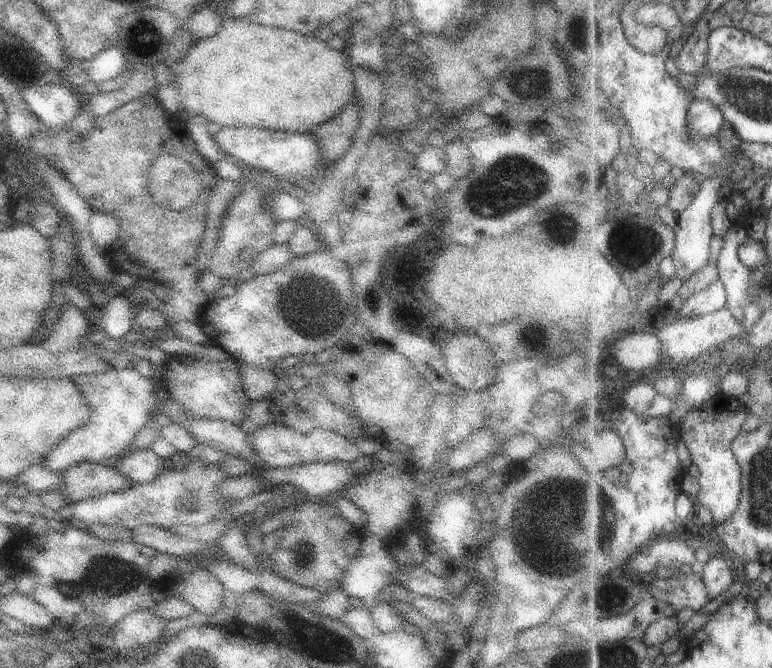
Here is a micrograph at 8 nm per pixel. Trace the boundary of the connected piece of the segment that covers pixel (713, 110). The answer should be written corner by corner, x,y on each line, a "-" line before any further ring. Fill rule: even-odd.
697,100
690,106
688,122
690,122
694,140
712,138
718,135
726,124
722,110
714,102
708,102
708,100

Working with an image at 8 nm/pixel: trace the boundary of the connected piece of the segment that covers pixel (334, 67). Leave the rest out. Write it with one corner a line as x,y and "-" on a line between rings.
226,16
222,28
210,38
204,40
196,40
195,44
190,48
182,60
182,64
178,66
179,72
176,76
176,88
178,90
181,108
183,108
192,118
204,116
210,122
214,129
221,127
258,127
258,128
274,128
274,130
282,130
284,132
313,132
322,126
324,122
332,120
334,116
338,116
342,112
342,108
346,108
346,104
357,94
354,88
354,71
350,68
348,57
345,51
337,51
330,48
328,44
322,41
316,35
310,36
306,34
298,34
298,32
286,30
286,28
274,28
258,22
252,22
247,17

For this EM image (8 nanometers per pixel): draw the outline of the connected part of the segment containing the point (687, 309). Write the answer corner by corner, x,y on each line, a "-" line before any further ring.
722,280
714,281
703,291
684,301
682,316
704,316
712,314
728,304
728,288

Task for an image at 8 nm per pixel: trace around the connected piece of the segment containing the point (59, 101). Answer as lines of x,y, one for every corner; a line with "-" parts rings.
43,83
28,87
22,91
22,96
32,114
52,130
71,128
80,112
81,102
66,83

